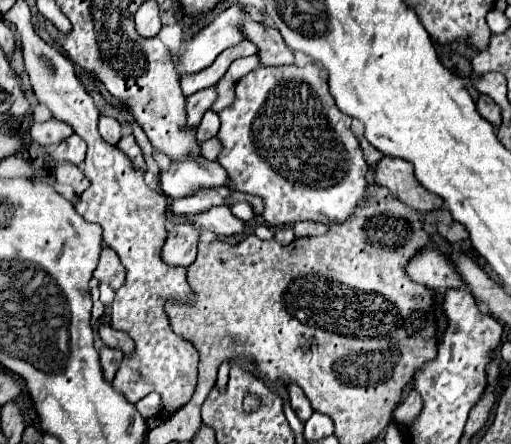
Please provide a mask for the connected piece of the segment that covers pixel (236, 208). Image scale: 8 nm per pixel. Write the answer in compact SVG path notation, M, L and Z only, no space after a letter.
M240 202L240 204L234 204L234 206L232 206L232 214L234 214L236 218L244 220L244 222L248 222L248 220L252 220L252 218L254 218L254 212L252 212L252 206L250 206L250 204L246 204L246 202Z

